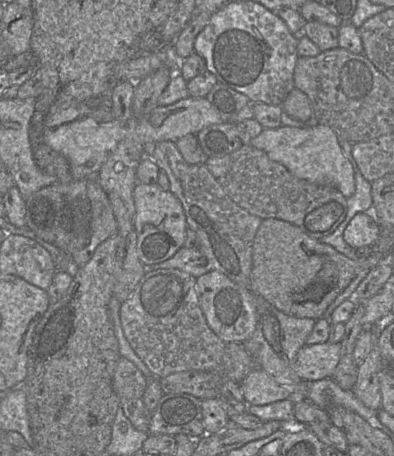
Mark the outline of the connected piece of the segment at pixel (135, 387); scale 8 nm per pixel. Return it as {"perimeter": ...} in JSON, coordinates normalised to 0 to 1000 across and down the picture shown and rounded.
{"perimeter":[[[307,781],[287,820],[284,846],[305,877],[360,875],[373,829],[332,792]]]}

